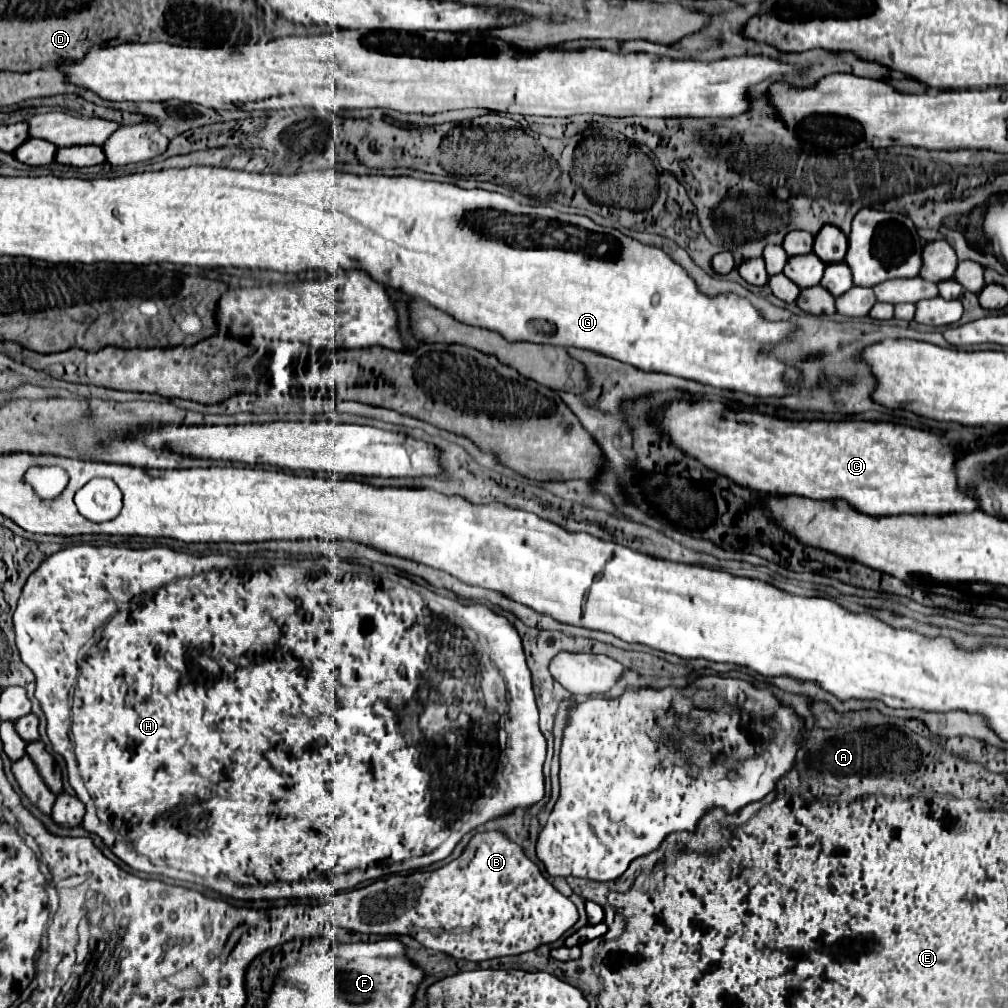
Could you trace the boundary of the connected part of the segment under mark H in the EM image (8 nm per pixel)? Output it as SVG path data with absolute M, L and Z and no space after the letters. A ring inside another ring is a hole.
M79 544L79 545L75 545L75 547L67 547L67 549L61 549L61 551L57 551L57 553L53 553L53 555L49 555L49 557L47 557L47 559L45 559L45 561L43 561L43 563L41 563L41 565L39 565L39 569L37 569L37 571L33 571L33 573L31 573L31 575L29 575L29 579L27 579L27 583L25 583L25 587L23 587L23 593L21 593L21 599L19 599L19 607L17 607L17 611L15 611L15 615L13 615L13 629L15 629L15 635L17 635L17 639L15 639L15 643L17 643L17 649L19 649L19 655L21 655L21 661L23 661L23 663L25 663L25 665L27 665L27 667L29 667L29 669L31 669L31 671L33 671L33 675L35 675L35 679L37 679L37 691L35 691L35 697L37 697L37 699L39 699L39 703L41 703L41 709L43 709L43 713L45 713L45 717L47 717L47 735L49 735L49 739L51 739L51 745L53 745L53 749L55 749L55 751L57 751L57 753L61 753L61 755L63 755L63 757L65 757L65 761L67 761L67 773L69 773L69 781L71 781L71 783L77 783L77 781L81 781L81 791L75 791L75 793L77 793L77 797L79 797L79 799L81 799L81 801L83 801L83 803L85 803L85 807L87 807L87 813L85 813L85 817L83 817L83 827L85 827L85 829L87 829L87 831L91 831L91 833L97 833L97 835L99 835L99 837L103 837L103 841L105 841L105 843L107 843L107 845L109 845L109 847L111 847L111 851L113 851L113 853L115 853L115 855L117 855L117 857L119 857L119 859L121 859L121 861L123 861L123 863L127 863L127 865L129 865L129 867L131 867L131 869L135 869L135 871L143 871L143 873L151 873L151 875L167 875L167 877L173 877L173 879L183 879L183 881L191 881L191 883L197 883L197 885L203 885L203 887L209 887L209 889L213 889L213 891L219 891L219 893L223 893L223 895L227 895L227 897L233 897L233 899L245 899L245 901L247 901L247 899L279 899L279 897L285 897L285 899L291 899L291 897L309 897L309 887L311 887L311 885L309 885L309 881L313 881L313 879L325 879L325 877L329 877L329 875L341 875L341 873L349 873L349 871L357 871L357 877L359 877L359 883L363 883L363 881L371 881L371 879L379 879L379 877L383 877L383 875L391 875L391 873L401 873L401 871L409 871L409 869L417 869L417 867L427 867L427 865L431 865L431 863L435 863L435 861L441 861L441 859L445 859L445 857L449 857L449 855L451 855L451 851L453 851L453 849L455 849L455 845L457 845L457 843L459 843L459 841L461 841L461 837L463 837L463 835L465 835L465 833L469 833L469 831L471 831L471 829L475 829L475 827L479 827L479 825L483 825L483 823L487 823L487 821L491 821L491 819L495 819L495 817L499 817L499 815L505 815L505 813L509 813L509 811L513 811L513 809L515 809L515 807L529 807L529 805L533 805L533 803L537 803L537 801L541 801L541 799L543 799L543 795L545 795L545 791L543 791L543 763L545 763L545 751L547 751L547 741L545 741L545 737L543 737L543 733L541 733L541 731L539 731L539 713L537 713L537 705L535 705L535 697L533 697L533 689L531 689L531 671L529 671L529 667L527 667L527 663L525 663L525 653L523 653L523 645L521 645L521 637L519 637L519 633L517 633L517 631L515 631L515 627L513 627L513 625L511 625L511 623L509 623L509 621L507 621L507 619L505 619L505 617L501 617L501 615L495 615L495 613L493 613L493 611L489 611L489 609L487 609L487 607L485 607L485 605L477 605L477 603L475 603L475 605L463 605L463 603L459 603L459 601L455 601L455 599L447 599L447 601L431 601L431 603L429 603L429 601L427 601L427 597L425 597L425 595L421 595L421 593L419 593L419 591L415 591L415 589L407 589L407 587L403 587L403 585L399 585L399 583L391 583L391 585L385 585L385 583L383 583L383 581L381 581L381 579L377 579L377 581L375 581L375 579L373 579L373 577L371 577L371 575L365 575L365 573L361 573L361 575L359 575L359 573L353 573L353 571L351 571L351 567L347 567L347 565L345 565L345 567L341 567L341 565L339 565L339 563L333 563L333 561L329 561L329 559L327 559L327 557L319 557L319 559L307 559L307 561L298 561L298 560L294 560L294 561L291 561L291 562L289 562L289 563L285 563L285 565L283 565L283 563L271 563L271 561L269 561L269 559L263 559L263 557L245 557L245 559L233 559L233 557L227 557L227 555L222 555L222 554L217 554L217 553L216 553L216 554L211 554L211 555L205 555L205 556L204 556L204 555L203 555L203 556L198 556L198 555L192 555L192 554L189 554L189 553L187 553L187 552L184 552L184 551L175 551L175 550L173 550L173 549L170 549L170 548L168 548L168 547L165 547L165 546L161 546L161 545L157 545L157 544L156 544L156 545L154 545L154 546L151 546L151 547L148 547L148 548L144 548L144 549L131 549L131 548L129 548L129 547L127 547L127 548L126 548L126 547L122 547L122 546L117 546L117 545L114 545L114 544L109 544L109 545L103 545L103 546L101 546L101 547L100 547L100 546L99 546L99 547L97 547L97 546L93 546L93 545L90 545L90 544ZM89 639L91 639L91 647L89 647L89 655L85 655L85 659L81 659L81 675L77 675L77 673L79 673L79 671L77 671L77 653L79 653L79 649L81 649L81 647L83 647L83 645L85 645L85 643L87 643L87 641L89 641ZM483 653L487 653L487 657L489 657L489 661L491 661L491 663L493 663L493 667L497 667L497 669L499 669L499 671L501 671L501 675L503 675L503 679L505 679L505 685L507 685L507 705L509 705L509 715L507 715L507 721L505 721L505 727L501 727L501 715L497 715L497 711L493 711L493 709L491 709L491 707L487 707L487 701L485 701L485 695L483 695L483 687L481 687L481 673L483 673L483 665L485 665L485 663L483 663ZM429 703L433 703L433 705L435 705L435 703L445 703L445 713L441 713L441 715L445 715L445 721L447 721L447 727L441 727L441 725L443 725L443 717L441 717L441 715L439 715L439 729L437 729L437 731L431 731L431 729L429 729L429 731L425 731L425 729L423 729L423 727L419 727L419 717L421 717L421 713L423 713L423 711L425 711L425 705L429 705ZM429 751L445 751L445 757L439 757L439 755L435 755L435 753L429 753ZM431 761L445 761L445 763L453 763L453 787L445 787L445 789L439 789L439 787L443 787L443 785L441 785L441 781L443 781L443 777L435 777L435 773L437 773L437 775L439 775L439 771L441 771L441 769L439 769L439 763L437 763L437 765L435 765L435 763L431 763ZM169 815L189 815L189 819L169 819ZM263 821L277 821L277 829L275 829L275 831L263 831Z

